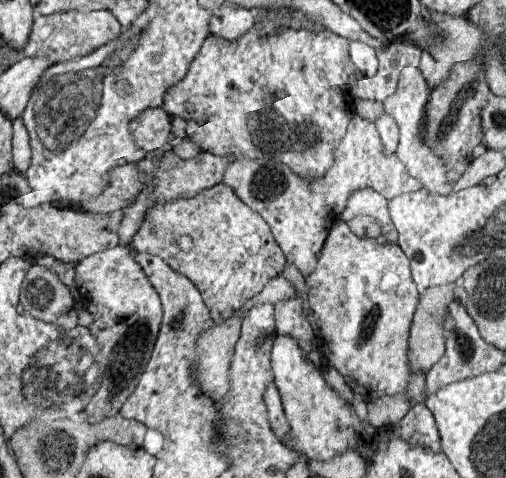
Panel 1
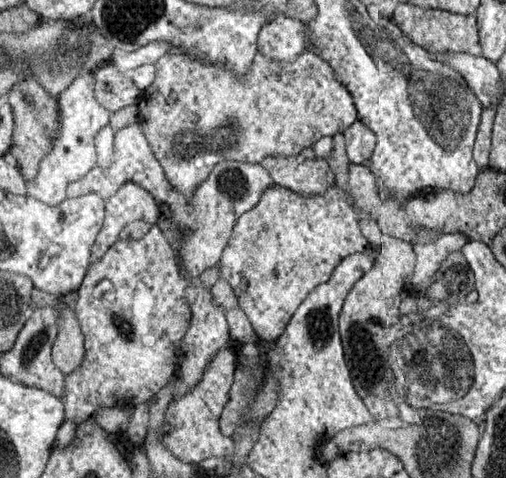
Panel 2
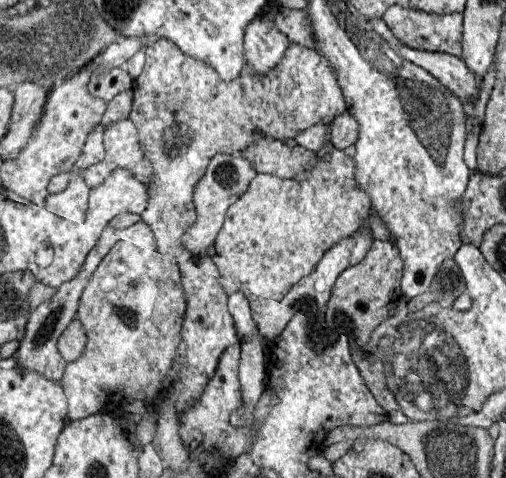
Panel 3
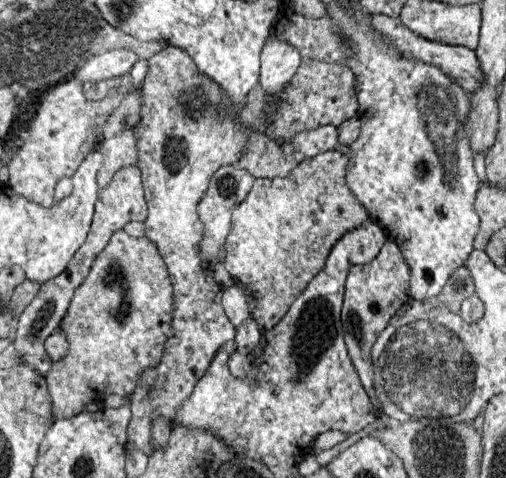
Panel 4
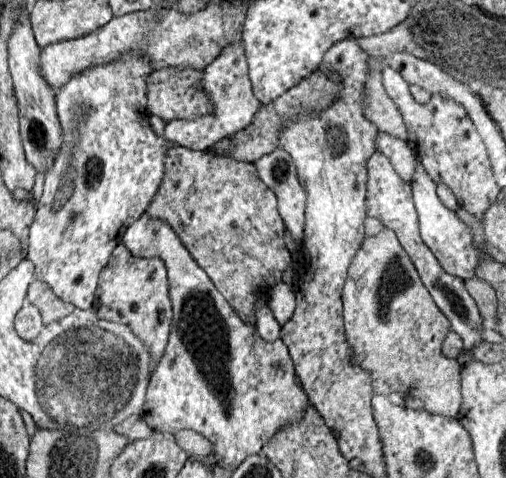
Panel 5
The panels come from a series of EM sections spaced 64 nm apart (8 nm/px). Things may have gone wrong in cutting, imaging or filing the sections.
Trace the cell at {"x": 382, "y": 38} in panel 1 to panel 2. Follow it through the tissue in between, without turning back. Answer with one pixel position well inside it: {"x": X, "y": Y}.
{"x": 137, "y": 8}

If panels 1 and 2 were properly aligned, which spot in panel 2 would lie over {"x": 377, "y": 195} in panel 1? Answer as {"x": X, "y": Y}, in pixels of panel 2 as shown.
{"x": 119, "y": 196}

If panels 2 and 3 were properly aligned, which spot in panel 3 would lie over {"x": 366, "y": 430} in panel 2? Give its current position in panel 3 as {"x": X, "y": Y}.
{"x": 373, "y": 423}

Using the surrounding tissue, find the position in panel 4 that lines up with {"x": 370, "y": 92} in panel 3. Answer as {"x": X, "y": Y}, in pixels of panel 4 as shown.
{"x": 382, "y": 92}

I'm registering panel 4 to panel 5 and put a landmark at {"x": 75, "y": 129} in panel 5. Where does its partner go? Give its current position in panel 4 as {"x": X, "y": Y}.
{"x": 440, "y": 129}

